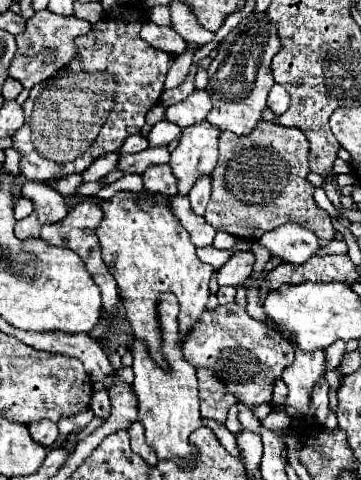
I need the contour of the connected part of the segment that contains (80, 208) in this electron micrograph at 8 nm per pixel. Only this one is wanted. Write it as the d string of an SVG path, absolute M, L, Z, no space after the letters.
M84 200L80 204L76 204L68 216L56 224L48 224L40 230L40 238L52 246L60 246L60 248L70 248L72 252L76 252L80 256L80 260L84 262L88 274L92 276L92 280L100 286L100 292L102 292L102 304L104 304L104 310L106 312L114 312L116 310L116 304L118 304L118 288L116 288L116 282L108 270L108 266L104 264L102 256L100 256L100 244L96 240L96 234L94 230L98 228L102 220L102 212L100 212L100 206L94 202L94 200Z

